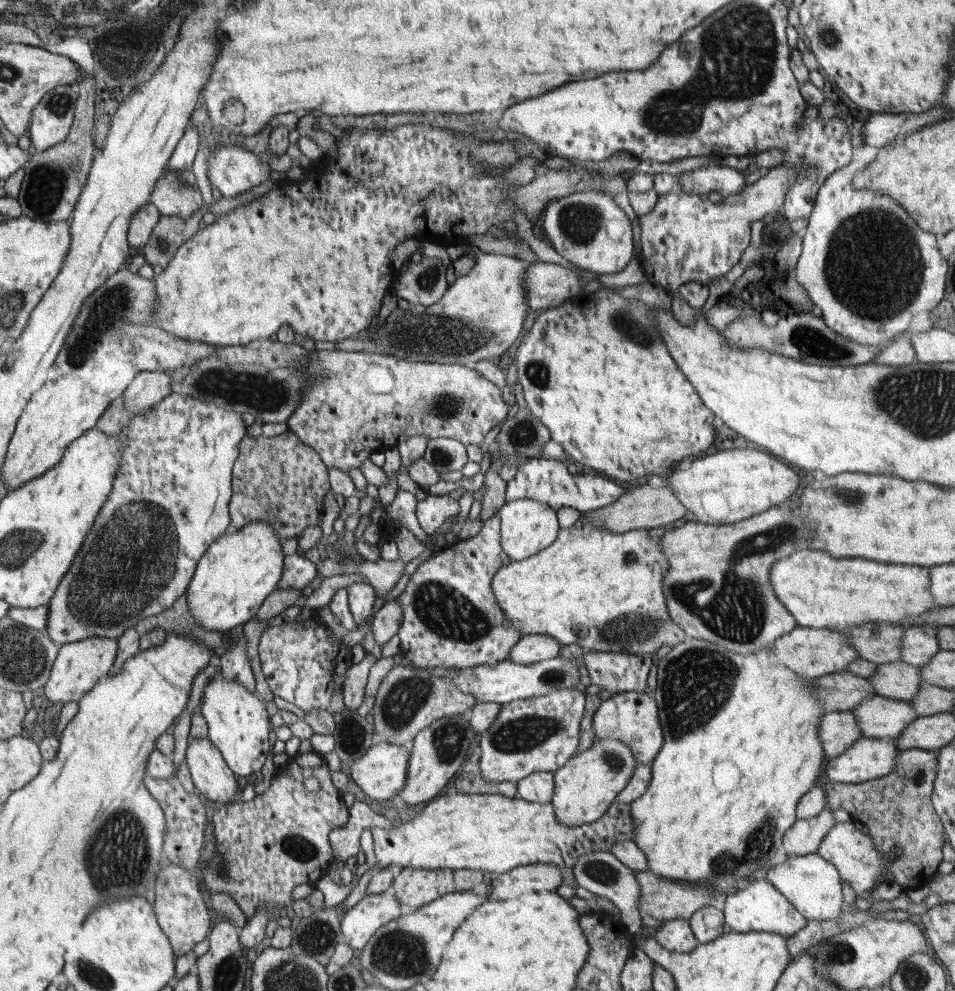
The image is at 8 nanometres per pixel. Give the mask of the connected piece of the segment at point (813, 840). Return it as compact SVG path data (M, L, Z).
M828 807L818 816L808 819L797 818L783 838L782 846L786 856L816 853L820 843L837 821L834 811Z

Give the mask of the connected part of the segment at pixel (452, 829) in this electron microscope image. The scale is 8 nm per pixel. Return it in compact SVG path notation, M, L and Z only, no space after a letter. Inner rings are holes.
M453 791L429 801L410 822L401 822L389 830L375 826L373 831L375 872L388 868L399 871L408 867L444 867L502 874L517 866L536 863L572 867L580 855L598 851L610 853L615 842L635 838L635 822L631 804L617 800L598 820L570 826L557 821L550 803L540 804L494 793L469 795ZM556 848L562 855L562 862L558 862Z

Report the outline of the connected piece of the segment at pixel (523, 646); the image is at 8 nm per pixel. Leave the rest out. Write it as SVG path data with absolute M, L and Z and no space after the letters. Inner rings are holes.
M524 635L510 651L509 658L518 664L534 664L541 660L556 658L562 648L561 642L548 635Z

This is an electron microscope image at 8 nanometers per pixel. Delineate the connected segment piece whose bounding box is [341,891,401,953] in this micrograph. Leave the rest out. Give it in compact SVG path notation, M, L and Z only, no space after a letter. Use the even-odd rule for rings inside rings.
M391 891L369 894L348 909L341 920L344 942L358 953L379 928L397 919L401 902Z

